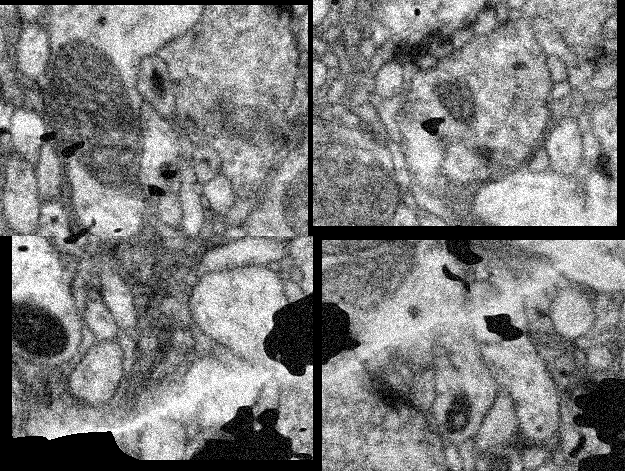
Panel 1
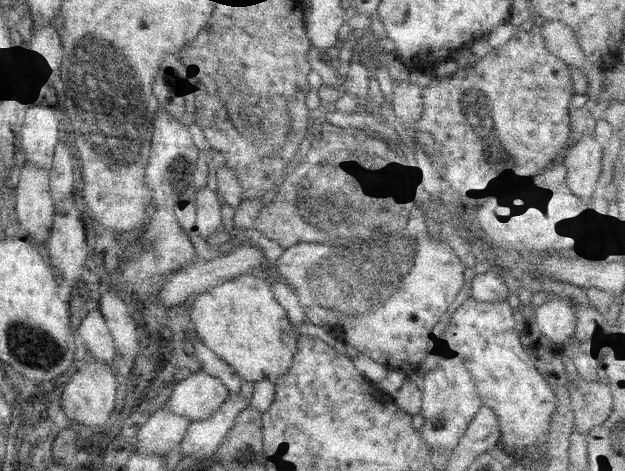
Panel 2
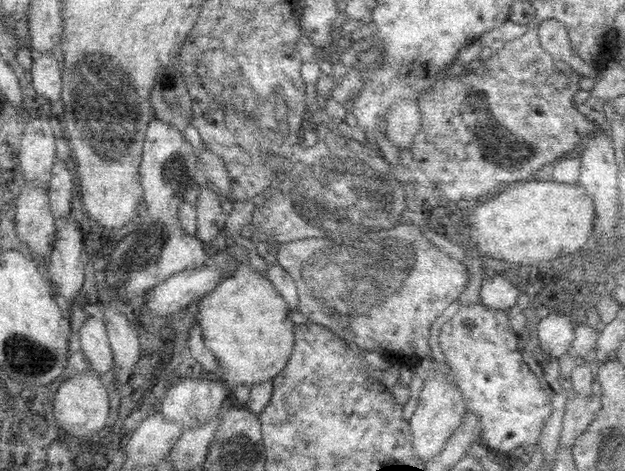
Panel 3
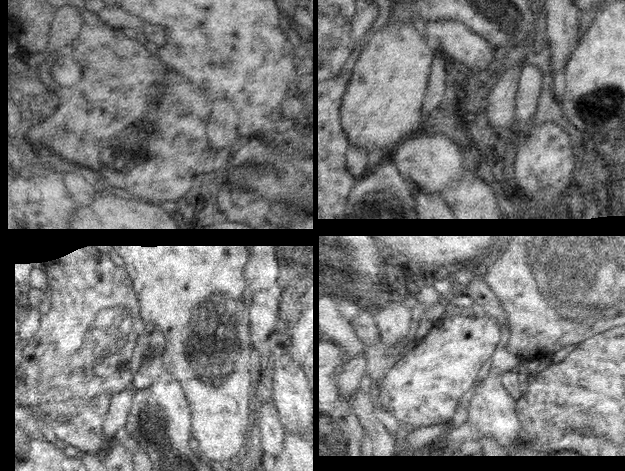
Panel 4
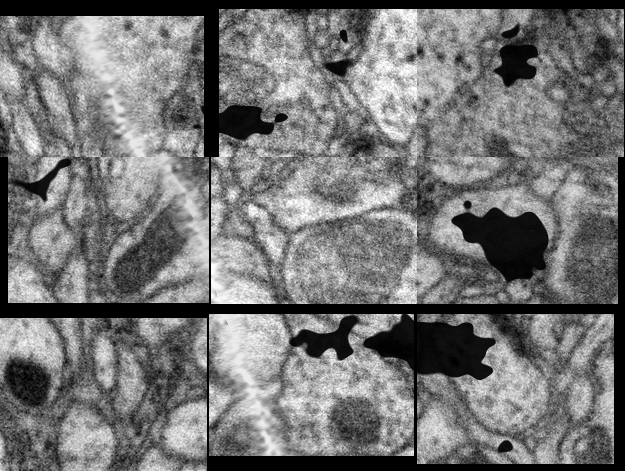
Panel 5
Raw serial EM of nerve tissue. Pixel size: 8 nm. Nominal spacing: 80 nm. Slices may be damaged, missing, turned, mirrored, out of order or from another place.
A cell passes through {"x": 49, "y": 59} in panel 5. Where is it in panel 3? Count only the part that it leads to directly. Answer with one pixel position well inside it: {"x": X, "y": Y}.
{"x": 45, "y": 32}

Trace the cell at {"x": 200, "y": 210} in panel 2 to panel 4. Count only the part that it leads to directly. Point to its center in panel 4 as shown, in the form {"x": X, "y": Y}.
{"x": 120, "y": 467}

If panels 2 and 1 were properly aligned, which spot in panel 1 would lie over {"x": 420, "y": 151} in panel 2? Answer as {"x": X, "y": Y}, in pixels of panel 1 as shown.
{"x": 405, "y": 144}

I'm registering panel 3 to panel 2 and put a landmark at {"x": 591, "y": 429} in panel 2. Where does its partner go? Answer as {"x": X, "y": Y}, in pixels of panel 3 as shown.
{"x": 575, "y": 433}

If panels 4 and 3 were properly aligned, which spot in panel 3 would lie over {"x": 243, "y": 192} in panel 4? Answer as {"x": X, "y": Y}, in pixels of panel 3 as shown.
{"x": 372, "y": 200}

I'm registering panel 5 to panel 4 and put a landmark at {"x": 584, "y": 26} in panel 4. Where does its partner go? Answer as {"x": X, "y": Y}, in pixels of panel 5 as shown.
{"x": 50, "y": 273}

